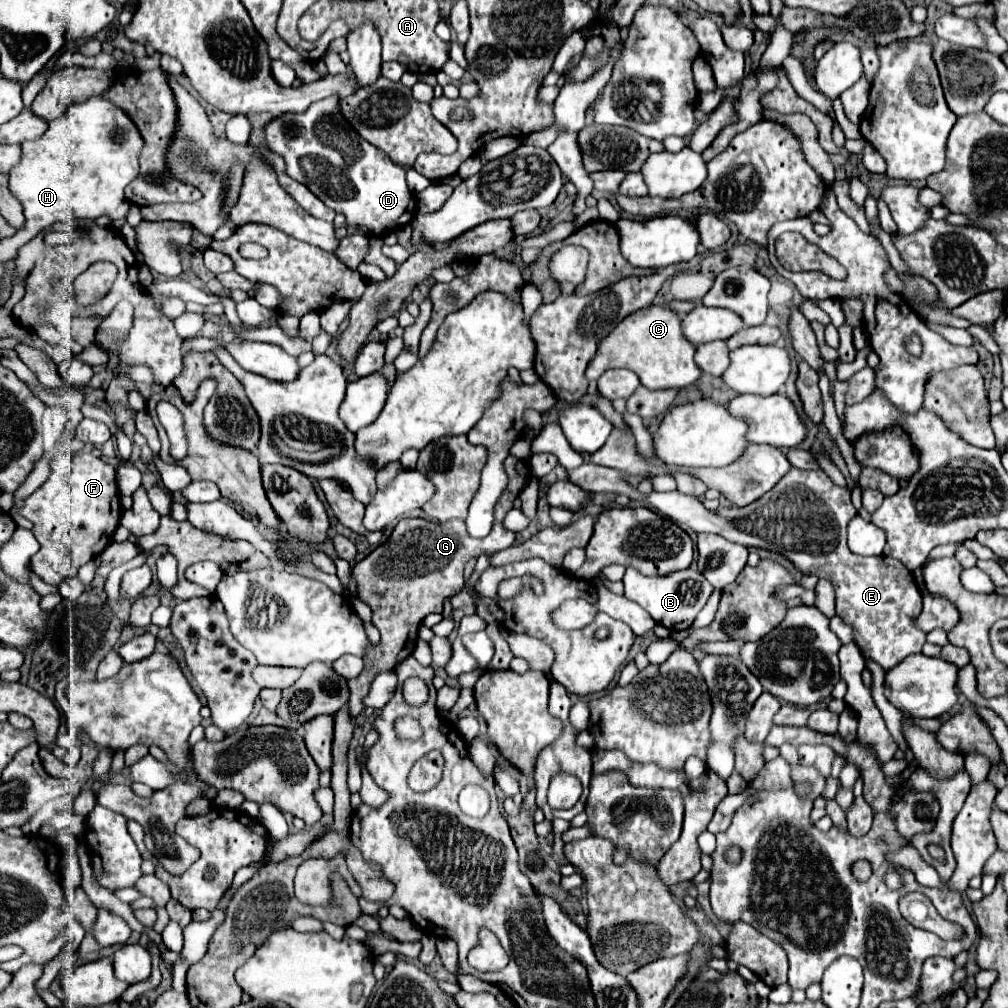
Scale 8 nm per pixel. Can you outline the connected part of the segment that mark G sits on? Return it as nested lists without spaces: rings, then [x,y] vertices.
[[[507,457],[505,473],[509,477],[509,483],[505,493],[497,499],[497,505],[493,509],[493,529],[487,537],[471,539],[463,519],[435,523],[423,517],[403,517],[389,535],[389,539],[353,567],[351,577],[357,583],[357,597],[371,607],[371,623],[381,633],[379,643],[367,647],[367,653],[363,657],[365,669],[361,671],[361,677],[349,679],[349,711],[353,717],[357,717],[365,709],[363,697],[367,695],[373,677],[381,671],[397,667],[411,655],[417,641],[417,629],[423,617],[429,613],[441,614],[443,601],[463,589],[465,563],[471,557],[493,555],[513,545],[515,533],[503,529],[503,519],[507,511],[513,507],[513,501],[519,495],[519,491],[529,481],[531,469],[525,461],[517,457]]]

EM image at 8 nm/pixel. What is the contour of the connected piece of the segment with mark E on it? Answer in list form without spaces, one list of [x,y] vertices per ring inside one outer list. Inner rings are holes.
[[[583,463],[581,467],[567,471],[567,477],[571,483],[577,483],[593,493],[613,491],[627,495],[631,501],[651,503],[651,507],[659,509],[663,517],[681,527],[691,527],[697,533],[717,533],[743,547],[779,553],[803,575],[829,579],[835,587],[835,611],[841,613],[841,619],[853,627],[855,645],[861,649],[865,659],[875,661],[883,669],[895,667],[907,655],[921,653],[927,635],[913,625],[923,607],[921,591],[913,579],[913,573],[893,557],[861,557],[849,551],[847,523],[857,513],[851,503],[851,491],[835,485],[821,469],[805,471],[793,467],[769,493],[765,493],[765,497],[753,501],[753,505],[741,509],[731,507],[719,513],[707,511],[697,497],[681,495],[679,491],[653,491],[643,497],[625,483],[619,471],[593,463]]]

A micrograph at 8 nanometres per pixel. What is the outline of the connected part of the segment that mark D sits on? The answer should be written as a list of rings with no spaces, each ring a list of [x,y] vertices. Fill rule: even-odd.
[[[327,97],[325,101],[315,101],[305,113],[287,113],[287,117],[277,117],[265,125],[265,141],[269,149],[277,151],[287,165],[287,175],[299,183],[305,183],[327,207],[343,213],[349,227],[361,229],[367,237],[381,237],[387,231],[393,231],[399,225],[405,225],[415,215],[417,203],[415,195],[409,191],[405,181],[405,169],[389,161],[381,149],[361,139],[361,135],[349,129],[349,123],[341,117],[339,97]]]

